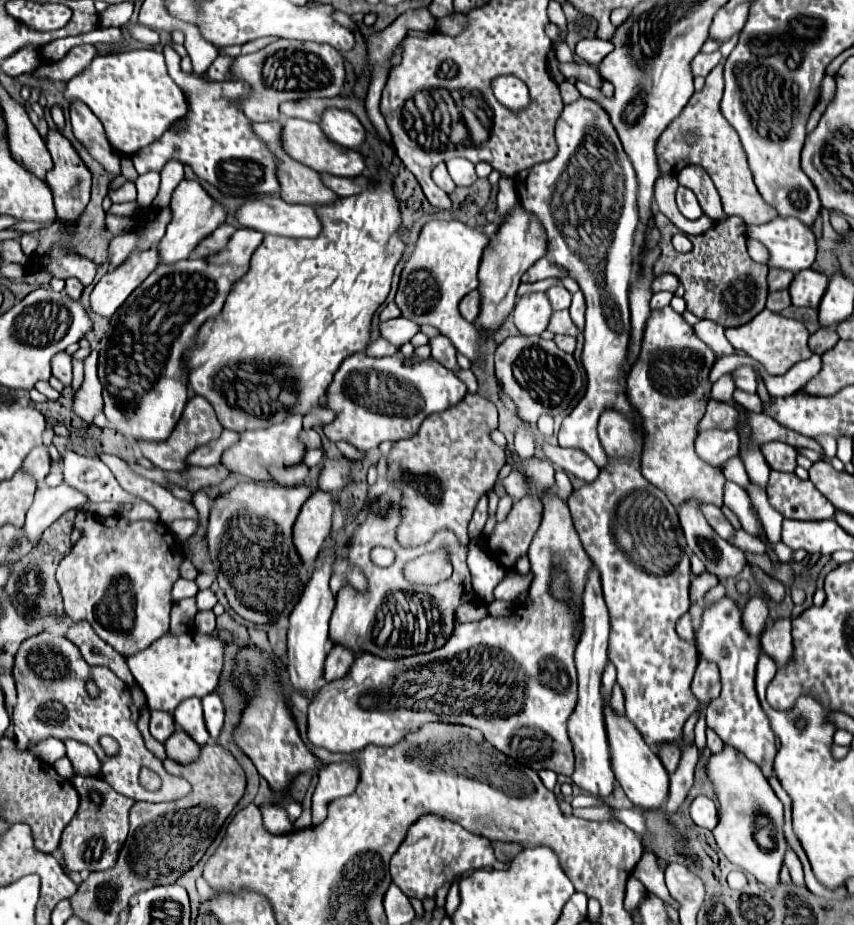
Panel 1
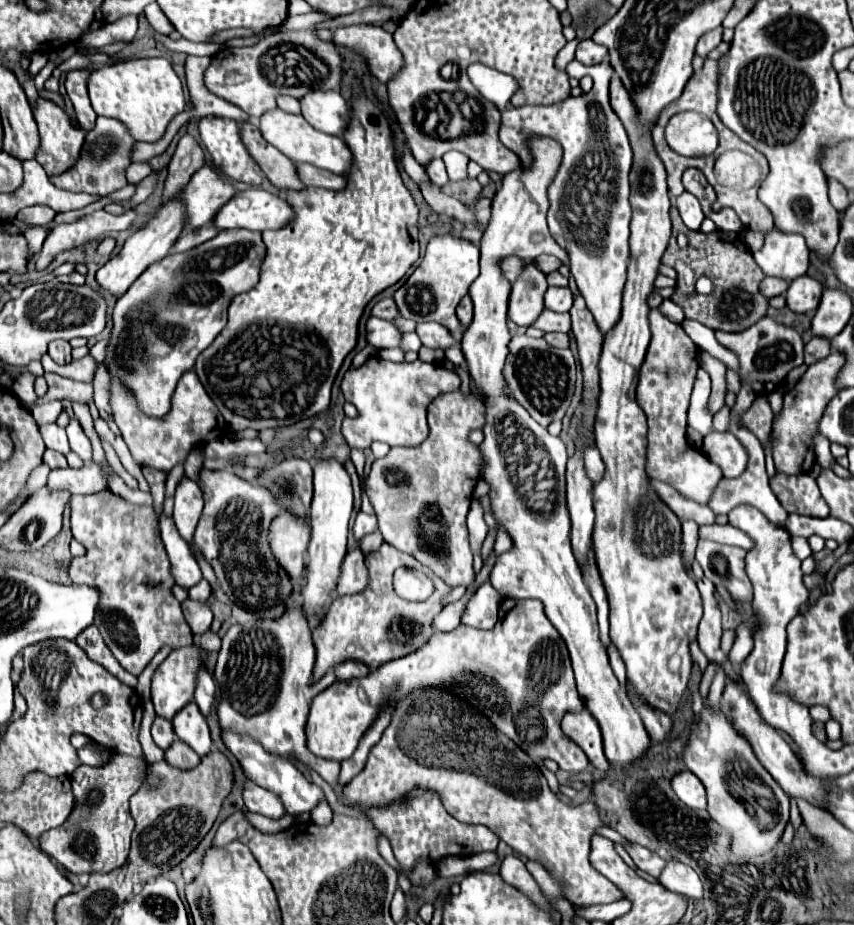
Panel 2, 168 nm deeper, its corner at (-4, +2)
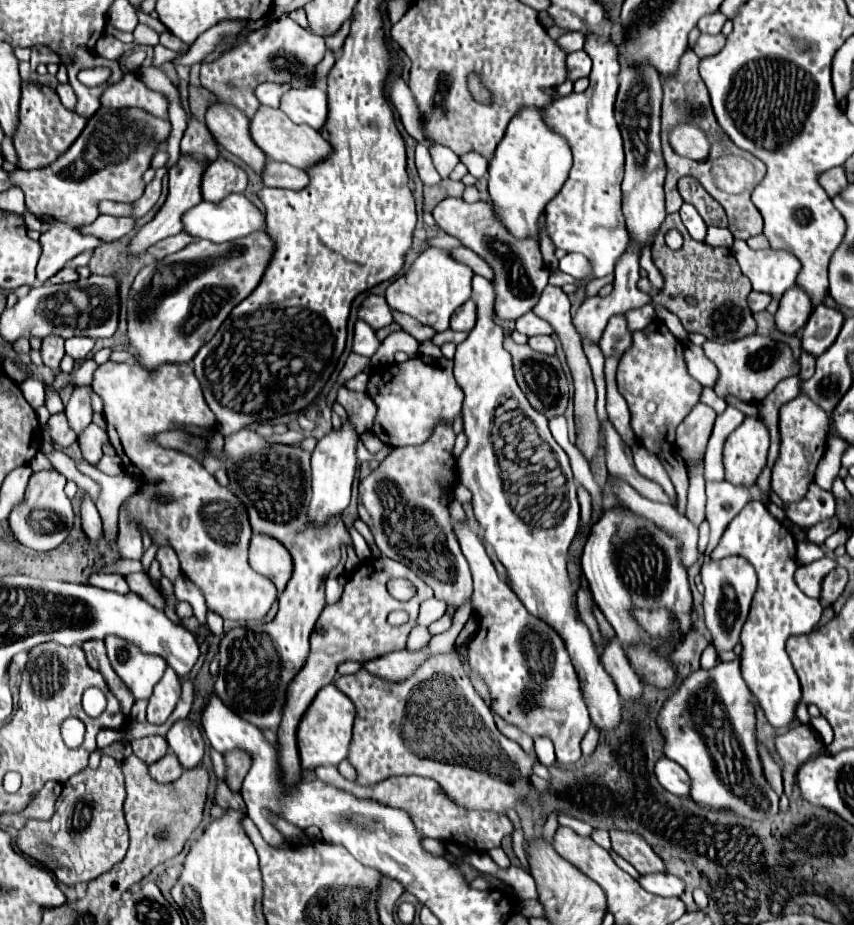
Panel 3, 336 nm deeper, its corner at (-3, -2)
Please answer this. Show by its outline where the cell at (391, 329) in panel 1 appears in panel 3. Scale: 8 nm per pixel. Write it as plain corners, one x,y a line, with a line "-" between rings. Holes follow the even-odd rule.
356,321
354,325
354,343
352,343
352,351
364,357
372,357
378,349
380,341
376,339
376,333
372,327
368,327
368,323
364,321

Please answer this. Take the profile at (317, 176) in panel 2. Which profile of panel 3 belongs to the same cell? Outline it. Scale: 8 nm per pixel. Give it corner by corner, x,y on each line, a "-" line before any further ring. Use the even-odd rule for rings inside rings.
268,161
262,171
262,183
266,187
282,187
282,189
304,189
308,185
308,175
304,169

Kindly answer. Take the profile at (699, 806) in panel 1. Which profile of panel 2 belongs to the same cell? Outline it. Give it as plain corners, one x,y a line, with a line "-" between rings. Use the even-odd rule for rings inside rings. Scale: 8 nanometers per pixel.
683,771
679,775
673,777
671,781
673,791
677,793
677,797
691,809
707,809
707,795
705,795
705,787
703,783
691,773
691,771

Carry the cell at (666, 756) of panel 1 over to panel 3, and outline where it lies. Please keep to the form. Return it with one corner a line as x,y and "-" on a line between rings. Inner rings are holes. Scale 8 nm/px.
610,637
606,641
604,653
602,653
602,665
608,671
608,675
612,677
622,699
636,701
640,697
640,693
642,693
640,679
638,679
636,671
632,671
632,665
624,653
624,647
620,645
620,641
616,637

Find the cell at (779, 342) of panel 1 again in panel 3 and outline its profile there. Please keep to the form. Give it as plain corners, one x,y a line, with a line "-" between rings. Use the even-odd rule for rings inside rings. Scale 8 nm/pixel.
756,333
724,345
704,341
702,351
718,369
718,381
714,385
714,391
722,399
736,397
744,403
760,403
782,379
792,377
798,371
798,361
792,357
788,345
776,343
770,337
762,337

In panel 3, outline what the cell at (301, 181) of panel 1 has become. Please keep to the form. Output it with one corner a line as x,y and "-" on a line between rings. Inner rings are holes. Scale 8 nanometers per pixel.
216,101
206,111
206,125
212,131
216,143
242,159
260,175
266,163
266,155
250,141
252,137
248,131
248,123
250,121
240,109
224,101

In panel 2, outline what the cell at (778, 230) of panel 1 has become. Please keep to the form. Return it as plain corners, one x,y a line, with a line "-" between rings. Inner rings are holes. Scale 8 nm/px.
771,229
771,231
765,231
763,249
753,253
753,257
757,265
765,271
765,275
793,281
807,273
809,253
811,251
803,235

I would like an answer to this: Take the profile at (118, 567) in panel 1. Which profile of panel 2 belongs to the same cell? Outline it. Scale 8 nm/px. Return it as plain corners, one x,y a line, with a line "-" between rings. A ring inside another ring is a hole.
101,491
87,497
75,495
71,497
71,531
73,537
83,543
87,553
83,557
71,559
67,575
73,585
89,585
99,591
101,599
95,615
95,625
123,669
139,675
163,645
183,647
193,643
193,633
183,617
181,603
171,591
175,587
175,579
171,575
171,561
159,537
159,525
153,507
129,505
111,491

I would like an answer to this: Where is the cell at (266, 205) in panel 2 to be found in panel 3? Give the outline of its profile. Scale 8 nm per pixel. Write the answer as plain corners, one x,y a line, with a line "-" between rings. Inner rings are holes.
232,193
232,195
224,197
218,205
210,203
210,201
202,201
196,207
188,209
182,215
182,225
184,225
184,231
188,235
192,235
194,239
208,239
212,243
226,243
226,241
242,239
242,237
250,235
252,231
262,229
264,213
258,211
244,195

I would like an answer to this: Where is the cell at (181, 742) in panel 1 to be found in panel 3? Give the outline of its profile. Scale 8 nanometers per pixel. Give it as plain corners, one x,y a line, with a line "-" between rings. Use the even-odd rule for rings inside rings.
164,755
160,761
148,767
148,773
156,783
172,783
184,773
184,769
180,763
176,763
176,759
172,759
172,755

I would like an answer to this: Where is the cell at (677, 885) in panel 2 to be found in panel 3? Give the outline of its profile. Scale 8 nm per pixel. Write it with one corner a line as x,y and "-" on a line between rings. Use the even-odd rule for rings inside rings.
670,873
640,875
638,883
648,893
660,895
660,897
680,897
684,893
684,883
676,879
676,875
670,875

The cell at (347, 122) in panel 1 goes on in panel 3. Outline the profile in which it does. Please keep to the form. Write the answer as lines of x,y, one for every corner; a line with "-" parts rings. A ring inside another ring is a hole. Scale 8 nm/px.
318,87
288,89
280,99
280,111
284,111
294,123
306,123
320,129
328,117
326,93

